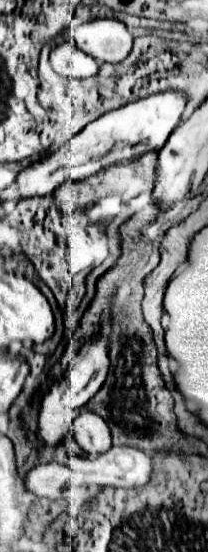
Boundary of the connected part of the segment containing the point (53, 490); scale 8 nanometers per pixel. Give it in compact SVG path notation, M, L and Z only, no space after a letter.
M47 463L47 465L35 465L29 469L23 477L23 487L37 495L47 499L61 499L63 491L67 487L65 481L65 467L59 463Z

